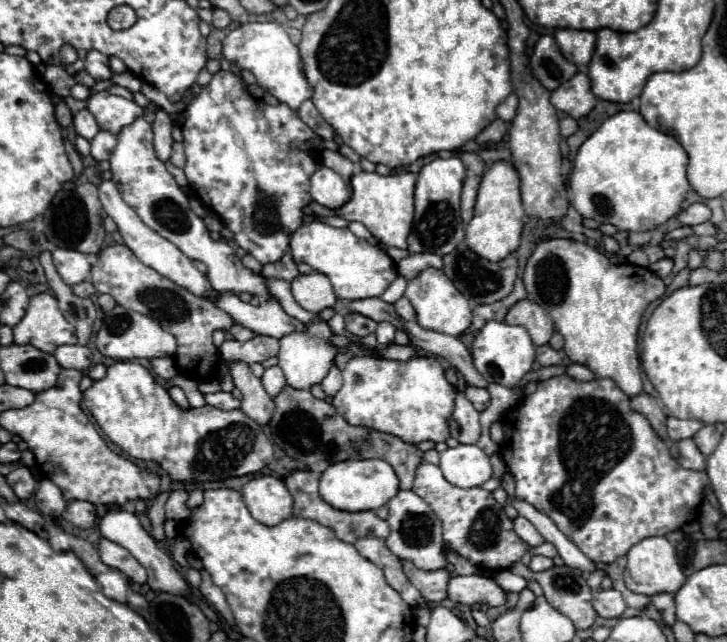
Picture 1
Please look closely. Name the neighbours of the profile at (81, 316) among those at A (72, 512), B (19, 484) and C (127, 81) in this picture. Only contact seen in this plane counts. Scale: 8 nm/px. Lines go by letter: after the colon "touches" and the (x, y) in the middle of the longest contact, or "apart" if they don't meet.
A: apart
B: apart
C: apart

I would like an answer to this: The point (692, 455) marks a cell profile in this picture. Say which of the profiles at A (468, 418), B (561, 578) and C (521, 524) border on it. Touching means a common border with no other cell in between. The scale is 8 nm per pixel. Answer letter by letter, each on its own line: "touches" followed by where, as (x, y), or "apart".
A: apart
B: apart
C: apart

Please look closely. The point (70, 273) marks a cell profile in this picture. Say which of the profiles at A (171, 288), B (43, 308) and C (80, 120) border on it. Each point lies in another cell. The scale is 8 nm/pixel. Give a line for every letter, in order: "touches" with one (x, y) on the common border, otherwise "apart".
A: touches (90, 269)
B: apart
C: apart

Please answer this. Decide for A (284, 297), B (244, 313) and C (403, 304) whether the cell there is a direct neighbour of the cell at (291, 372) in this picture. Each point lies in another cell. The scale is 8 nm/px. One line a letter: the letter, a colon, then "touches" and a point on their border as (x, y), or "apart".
A: touches (311, 320)
B: touches (293, 331)
C: apart

